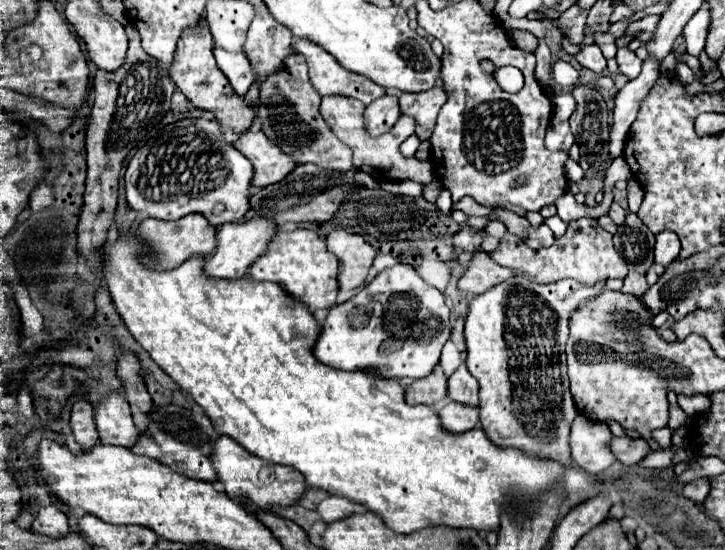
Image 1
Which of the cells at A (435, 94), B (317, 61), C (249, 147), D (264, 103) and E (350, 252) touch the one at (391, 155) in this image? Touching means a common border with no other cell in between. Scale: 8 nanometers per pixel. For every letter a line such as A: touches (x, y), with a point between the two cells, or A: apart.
A: touches (412, 119)
B: touches (347, 96)
C: apart
D: touches (335, 133)
E: apart

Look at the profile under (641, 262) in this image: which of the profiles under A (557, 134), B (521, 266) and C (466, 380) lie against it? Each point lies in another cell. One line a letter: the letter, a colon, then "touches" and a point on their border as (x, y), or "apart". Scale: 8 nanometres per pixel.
A: apart
B: touches (621, 255)
C: apart

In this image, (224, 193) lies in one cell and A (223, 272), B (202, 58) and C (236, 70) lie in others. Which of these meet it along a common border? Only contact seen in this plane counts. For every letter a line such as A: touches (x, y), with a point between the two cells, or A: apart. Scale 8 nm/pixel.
A: touches (229, 222)
B: touches (217, 122)
C: apart

